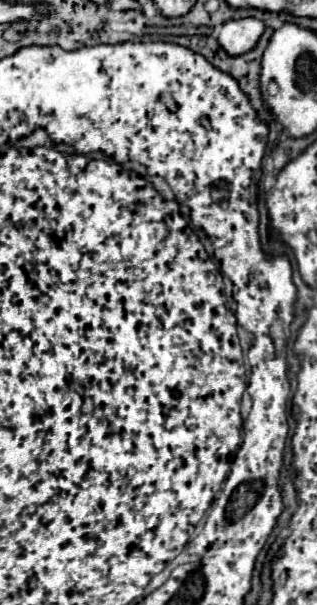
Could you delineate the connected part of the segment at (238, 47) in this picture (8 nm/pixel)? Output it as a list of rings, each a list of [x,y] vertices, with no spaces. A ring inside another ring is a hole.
[[[253,17],[239,19],[239,21],[227,21],[219,31],[221,47],[233,57],[245,55],[245,51],[251,51],[257,45],[259,37],[263,35],[263,29],[265,25]]]

